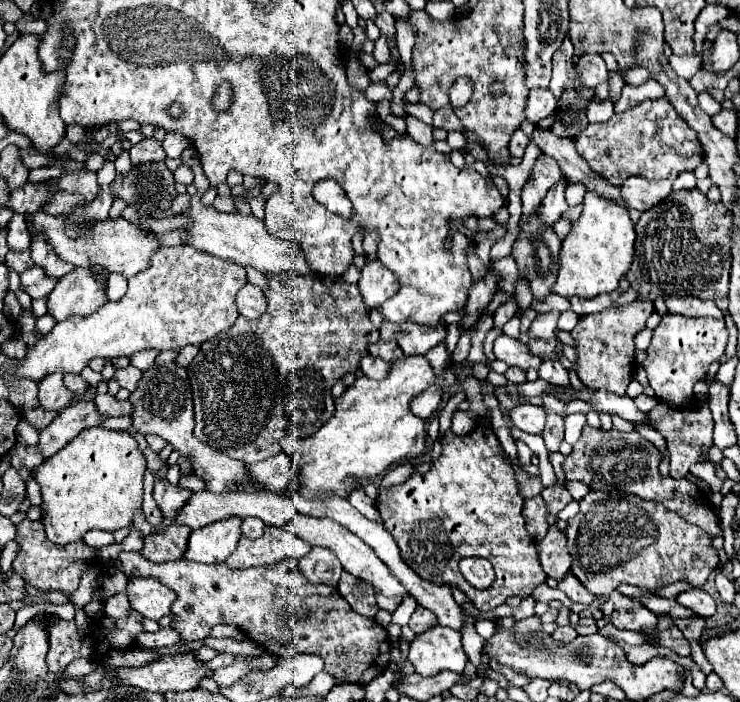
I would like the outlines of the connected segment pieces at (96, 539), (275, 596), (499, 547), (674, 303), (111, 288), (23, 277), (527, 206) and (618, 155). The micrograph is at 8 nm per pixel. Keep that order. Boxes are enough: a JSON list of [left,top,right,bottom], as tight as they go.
[[84,531,114,549],[116,553,390,685],[376,427,548,611],[664,295,724,319],[107,273,128,301],[20,265,58,299],[522,155,564,221],[576,97,702,187]]

